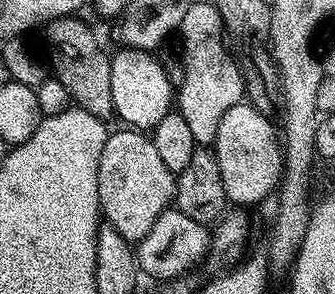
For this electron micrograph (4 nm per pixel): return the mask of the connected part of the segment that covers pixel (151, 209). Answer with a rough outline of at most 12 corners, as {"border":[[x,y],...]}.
{"border":[[121,127],[99,155],[99,213],[139,242],[174,201],[152,136]]}

